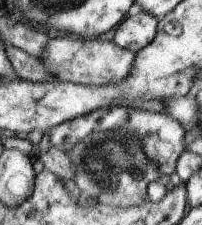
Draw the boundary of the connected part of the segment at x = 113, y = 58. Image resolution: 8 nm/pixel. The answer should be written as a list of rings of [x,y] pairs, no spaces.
[[[56,36],[47,41],[39,59],[47,73],[55,80],[81,85],[103,85],[121,83],[131,73],[133,57],[135,53],[117,47],[113,41]]]

